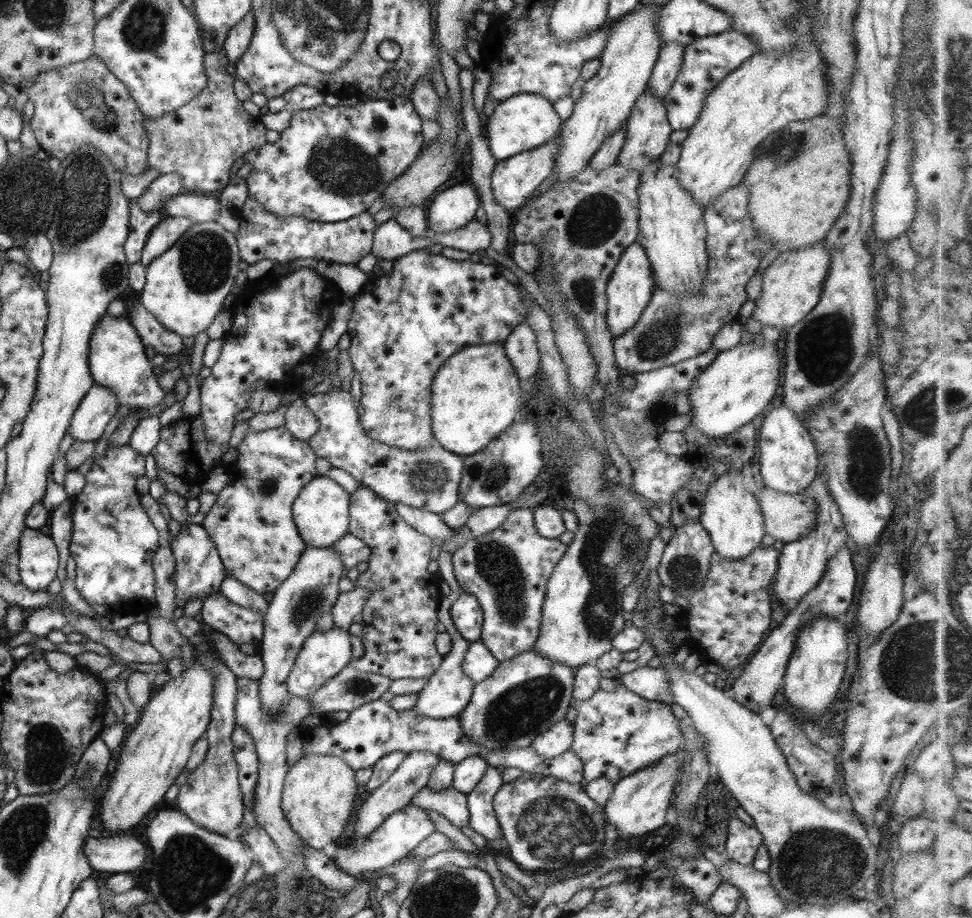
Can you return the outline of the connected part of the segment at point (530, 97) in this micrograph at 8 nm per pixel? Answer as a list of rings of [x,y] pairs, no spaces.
[[[519,93],[499,101],[484,127],[483,136],[491,154],[497,161],[502,161],[519,152],[541,146],[559,132],[562,122],[549,100],[535,94]]]

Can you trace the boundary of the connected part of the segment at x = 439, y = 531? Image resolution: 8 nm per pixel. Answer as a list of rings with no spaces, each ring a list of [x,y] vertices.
[[[405,504],[393,505],[396,514],[411,528],[419,534],[427,536],[429,539],[439,539],[439,541],[446,542],[448,538],[452,538],[455,531],[451,531],[445,524],[443,524],[440,517],[431,512],[426,512],[423,509],[411,508]]]

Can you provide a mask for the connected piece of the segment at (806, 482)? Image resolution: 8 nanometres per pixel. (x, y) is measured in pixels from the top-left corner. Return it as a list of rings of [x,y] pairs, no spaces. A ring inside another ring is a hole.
[[[780,404],[763,417],[760,428],[757,448],[764,488],[787,495],[803,493],[818,476],[819,455],[801,418]]]

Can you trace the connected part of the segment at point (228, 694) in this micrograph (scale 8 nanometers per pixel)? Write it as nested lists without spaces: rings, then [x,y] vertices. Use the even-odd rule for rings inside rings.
[[[182,615],[177,618],[174,626],[177,628],[177,632],[197,650],[198,653],[194,657],[197,659],[197,663],[201,663],[203,667],[209,667],[209,671],[213,675],[213,688],[211,688],[213,689],[213,704],[209,710],[210,720],[204,735],[208,743],[207,752],[203,762],[200,762],[199,766],[186,774],[179,784],[175,804],[177,804],[179,811],[189,817],[195,825],[226,836],[227,832],[242,825],[241,814],[243,814],[244,808],[243,796],[239,790],[237,778],[237,765],[233,759],[233,745],[231,745],[231,734],[235,725],[234,704],[235,693],[237,693],[237,686],[235,686],[237,678],[211,649],[203,624],[191,617]]]

